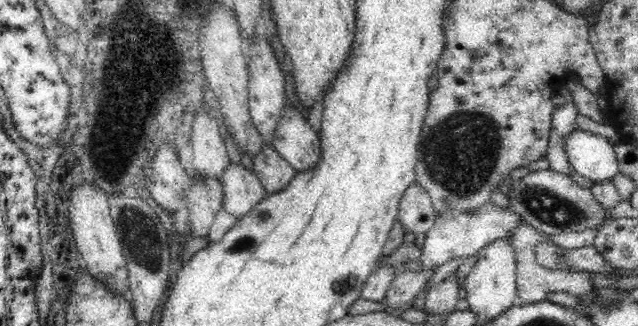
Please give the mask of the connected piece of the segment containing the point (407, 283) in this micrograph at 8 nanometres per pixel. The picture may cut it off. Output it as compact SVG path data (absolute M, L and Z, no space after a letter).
M401 270L392 280L386 298L382 300L390 308L401 308L407 302L416 298L416 295L423 289L426 282L426 274L421 271Z

